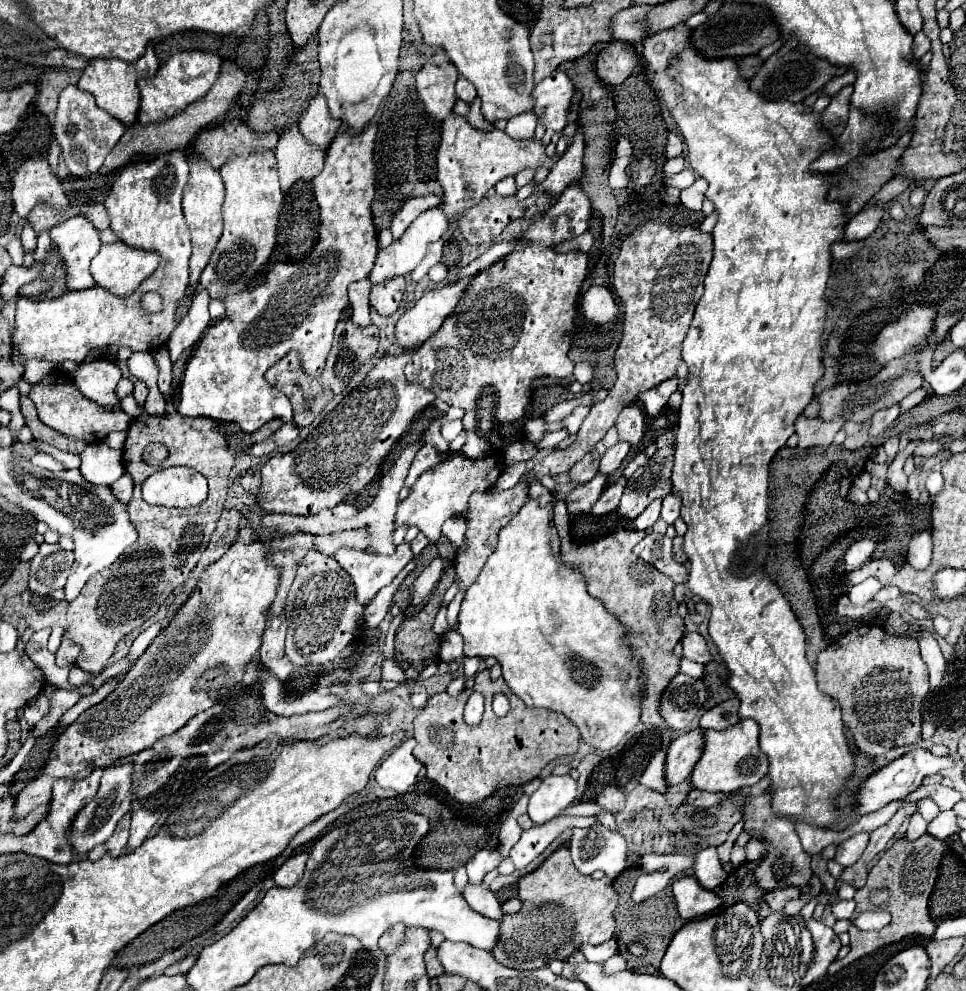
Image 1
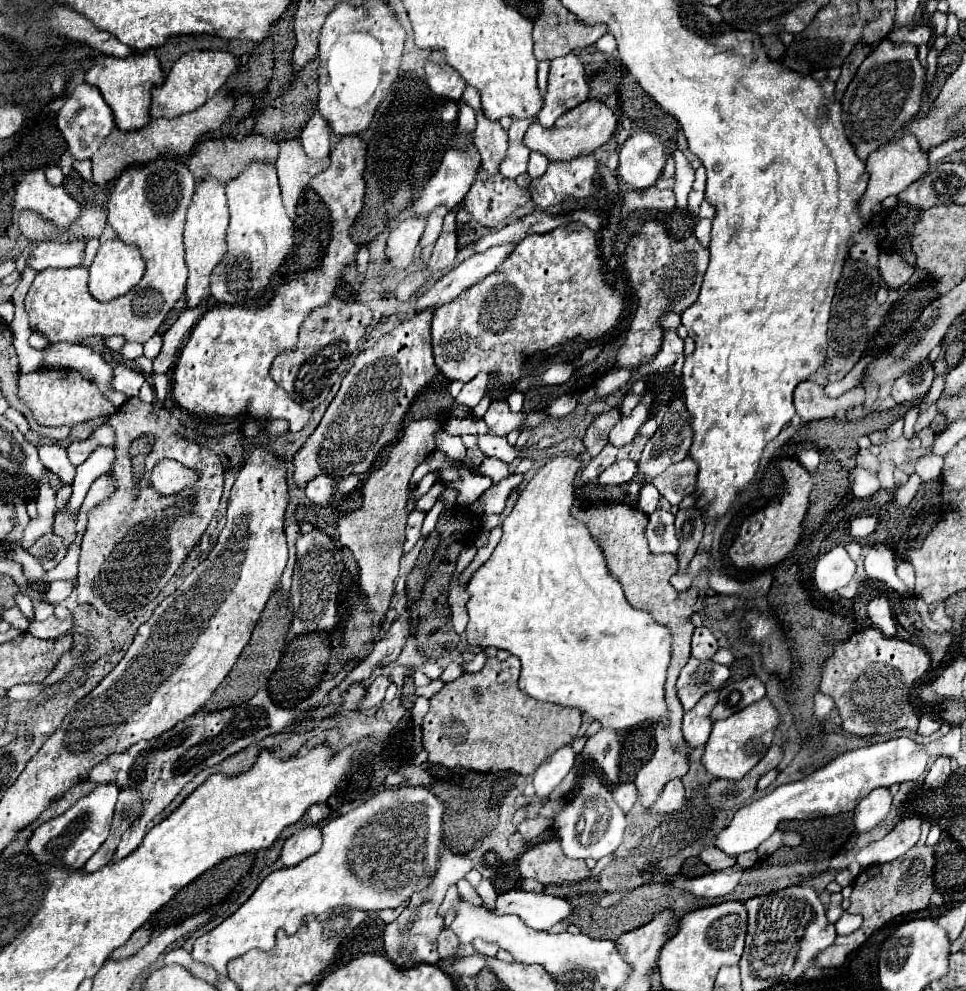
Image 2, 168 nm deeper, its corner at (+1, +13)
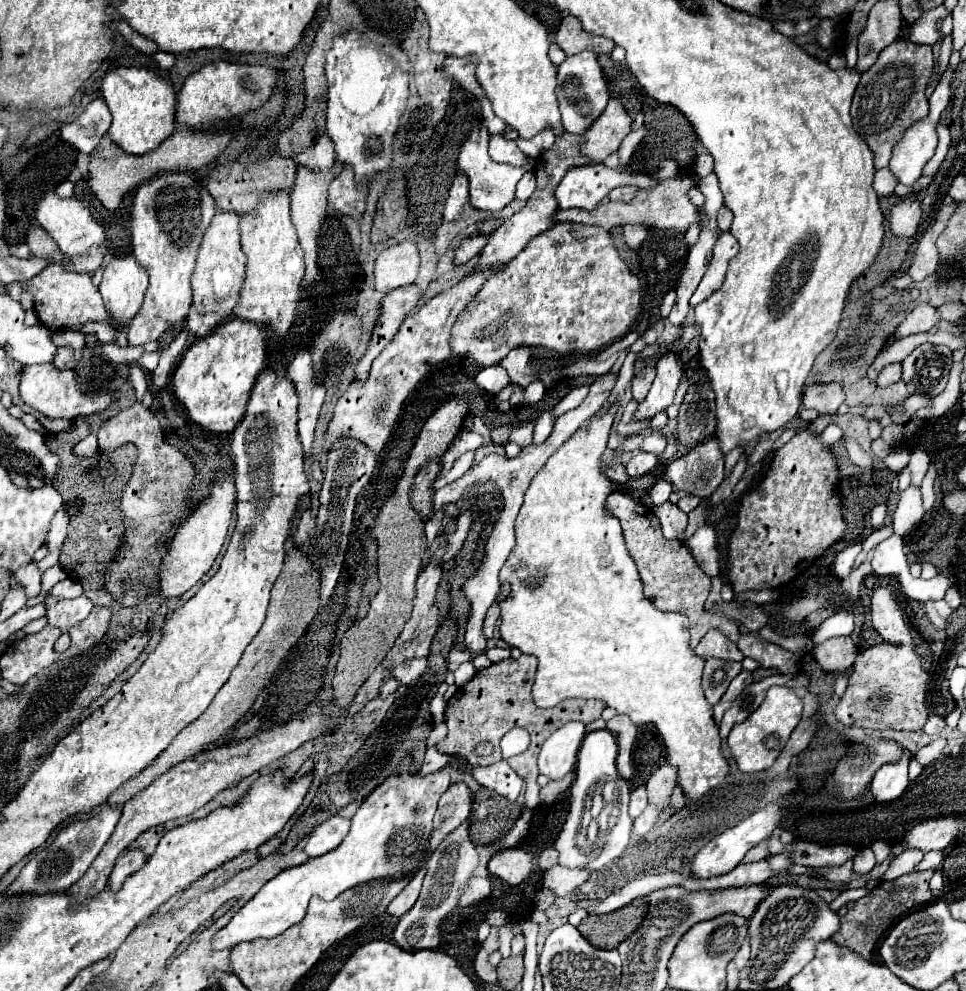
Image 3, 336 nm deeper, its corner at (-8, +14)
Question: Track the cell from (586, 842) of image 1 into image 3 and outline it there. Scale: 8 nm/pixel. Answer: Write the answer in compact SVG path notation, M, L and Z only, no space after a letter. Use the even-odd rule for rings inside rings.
M595 730L585 734L577 754L575 782L571 784L571 804L567 822L563 824L563 830L553 844L559 852L561 866L601 870L625 852L633 820L627 814L629 784L625 778L619 776L615 758L617 742L611 732Z

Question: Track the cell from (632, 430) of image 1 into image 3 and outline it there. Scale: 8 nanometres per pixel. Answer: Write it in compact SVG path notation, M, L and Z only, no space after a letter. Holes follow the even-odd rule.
M647 366L647 368L641 368L635 378L633 378L633 398L637 402L643 402L643 398L647 396L649 388L651 388L651 382L655 378L655 368Z

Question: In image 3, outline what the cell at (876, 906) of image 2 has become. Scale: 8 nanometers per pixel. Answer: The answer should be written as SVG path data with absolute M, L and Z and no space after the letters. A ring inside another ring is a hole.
M925 870L925 872L909 872L909 874L899 876L897 880L883 882L883 898L879 898L877 896L879 892L873 890L869 896L857 900L855 906L841 918L841 928L831 936L831 940L837 942L839 946L847 946L847 948L855 950L865 960L871 960L873 946L883 936L883 932L889 926L893 926L907 910L911 910L913 906L925 904L933 898L933 894L929 890L929 878L931 876L933 876L933 870Z

